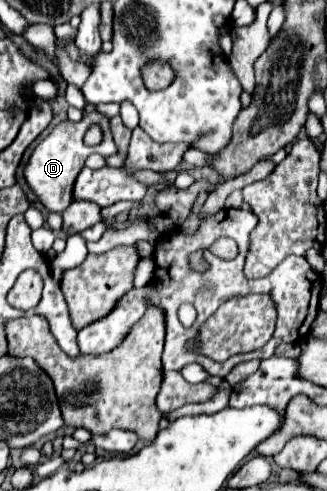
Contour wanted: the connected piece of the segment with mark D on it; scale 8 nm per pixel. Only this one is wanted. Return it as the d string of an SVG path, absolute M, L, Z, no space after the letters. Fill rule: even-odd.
M92 112L92 114L86 114L80 122L70 122L70 120L64 120L60 124L54 126L54 130L34 148L26 168L24 168L24 178L28 182L28 186L32 188L32 192L36 194L36 198L42 202L42 206L50 212L62 212L74 198L72 198L72 188L74 188L74 180L78 176L78 172L84 168L84 162L90 154L102 154L102 156L112 156L116 154L116 144L112 140L112 132L110 132L110 124L108 124L108 118L98 114L98 112ZM90 126L100 126L102 128L102 142L96 144L96 146L88 146L84 144L84 134Z

